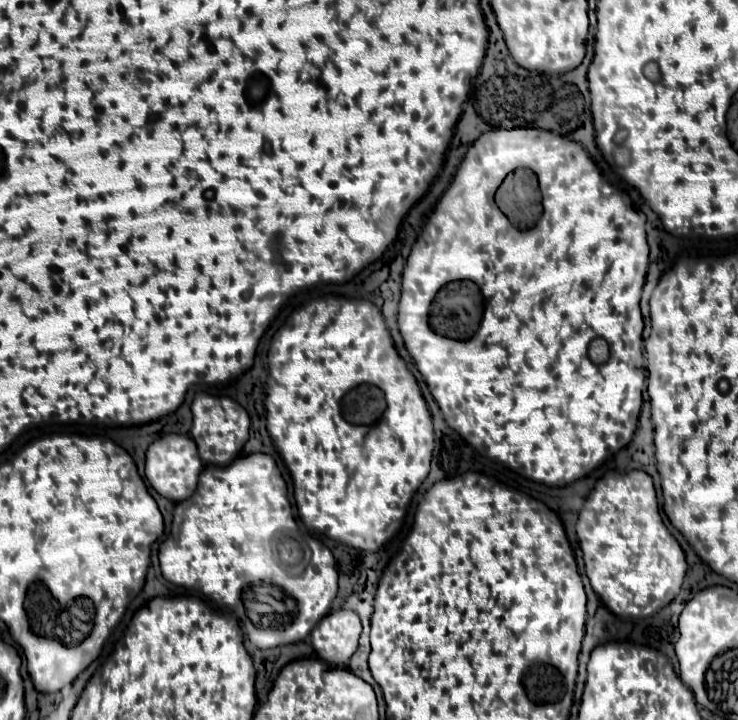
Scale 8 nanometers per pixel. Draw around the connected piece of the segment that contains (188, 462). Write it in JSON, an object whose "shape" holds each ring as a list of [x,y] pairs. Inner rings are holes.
{"shape":[[[170,433],[158,441],[154,441],[146,451],[146,477],[150,485],[170,501],[184,501],[196,493],[198,475],[202,471],[202,459],[198,455],[196,443],[188,435]]]}

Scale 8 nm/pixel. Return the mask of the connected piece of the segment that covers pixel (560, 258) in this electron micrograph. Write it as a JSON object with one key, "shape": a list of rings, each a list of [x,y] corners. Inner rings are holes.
{"shape":[[[496,129],[482,133],[468,149],[466,157],[462,159],[456,177],[452,185],[446,189],[446,193],[440,197],[434,213],[430,215],[428,223],[424,225],[424,231],[420,233],[418,241],[412,247],[412,253],[406,261],[404,275],[402,275],[402,297],[400,297],[400,313],[398,313],[398,329],[402,333],[402,339],[406,343],[408,353],[416,361],[418,371],[422,373],[432,397],[440,405],[444,413],[444,421],[450,429],[454,429],[462,439],[466,439],[480,455],[486,455],[490,459],[498,459],[506,463],[516,473],[524,475],[530,481],[544,483],[548,487],[566,487],[576,479],[586,477],[590,471],[600,467],[612,453],[618,453],[622,447],[626,447],[638,427],[638,415],[642,409],[642,389],[646,379],[644,359],[642,359],[642,313],[640,313],[640,295],[646,281],[648,271],[648,241],[646,241],[646,215],[638,209],[634,209],[632,199],[612,185],[608,185],[594,161],[588,157],[588,153],[576,143],[570,141],[558,133],[542,131],[542,129]],[[528,167],[538,175],[542,201],[544,201],[544,217],[540,219],[540,225],[530,231],[514,229],[508,219],[500,213],[500,209],[494,203],[494,191],[500,187],[504,177],[518,169]],[[448,281],[476,281],[480,285],[480,291],[488,301],[488,309],[484,309],[480,329],[476,331],[476,337],[467,341],[453,340],[448,337],[432,333],[430,329],[430,305],[436,297],[440,287],[444,287]],[[604,337],[610,347],[610,359],[604,365],[594,365],[588,359],[588,345],[592,339]]]}

